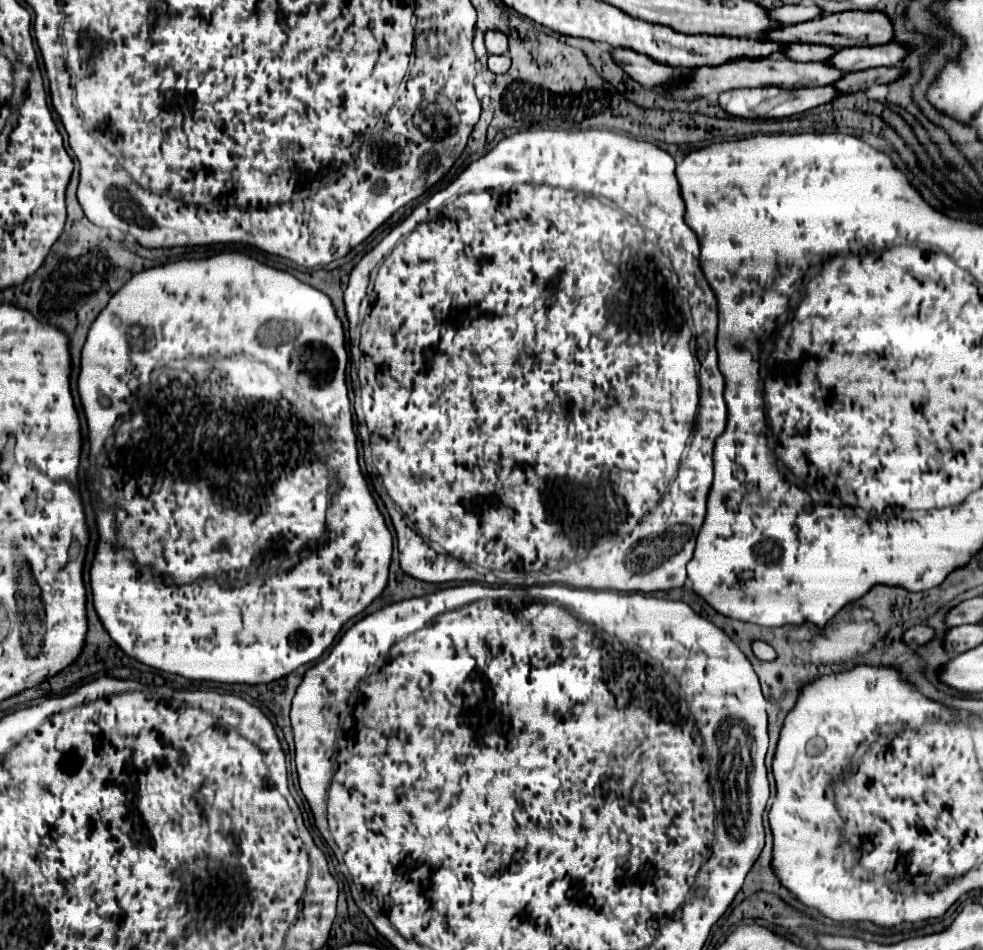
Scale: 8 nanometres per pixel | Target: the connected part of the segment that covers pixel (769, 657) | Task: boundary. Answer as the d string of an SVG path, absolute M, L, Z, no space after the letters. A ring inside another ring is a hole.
M754 641L752 643L752 649L754 649L754 655L758 659L762 659L762 661L774 661L778 657L776 651L768 643L762 643L762 641Z

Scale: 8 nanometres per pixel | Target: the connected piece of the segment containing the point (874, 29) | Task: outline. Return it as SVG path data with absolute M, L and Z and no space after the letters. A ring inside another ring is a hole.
M844 11L826 15L808 23L796 23L796 25L784 25L768 35L770 41L778 43L820 43L830 47L856 47L856 45L880 45L890 43L894 39L892 21L882 11Z

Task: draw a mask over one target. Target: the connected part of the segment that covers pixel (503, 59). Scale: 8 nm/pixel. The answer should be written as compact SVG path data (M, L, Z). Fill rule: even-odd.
M490 55L488 57L488 69L496 75L502 75L510 69L510 57L508 55Z

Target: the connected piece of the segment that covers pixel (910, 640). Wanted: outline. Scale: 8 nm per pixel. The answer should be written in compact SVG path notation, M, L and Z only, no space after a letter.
M917 625L913 626L904 635L904 641L908 645L924 645L931 641L934 637L934 629L930 628L928 625Z

